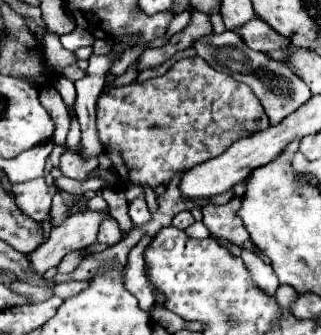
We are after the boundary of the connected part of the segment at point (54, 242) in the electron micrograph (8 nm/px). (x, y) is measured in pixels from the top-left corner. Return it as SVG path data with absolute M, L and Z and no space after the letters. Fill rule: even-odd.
M84 210L70 214L62 226L50 232L44 244L28 254L30 264L38 274L44 274L48 268L58 266L68 252L92 246L96 242L98 228L106 218L110 218L110 210Z

